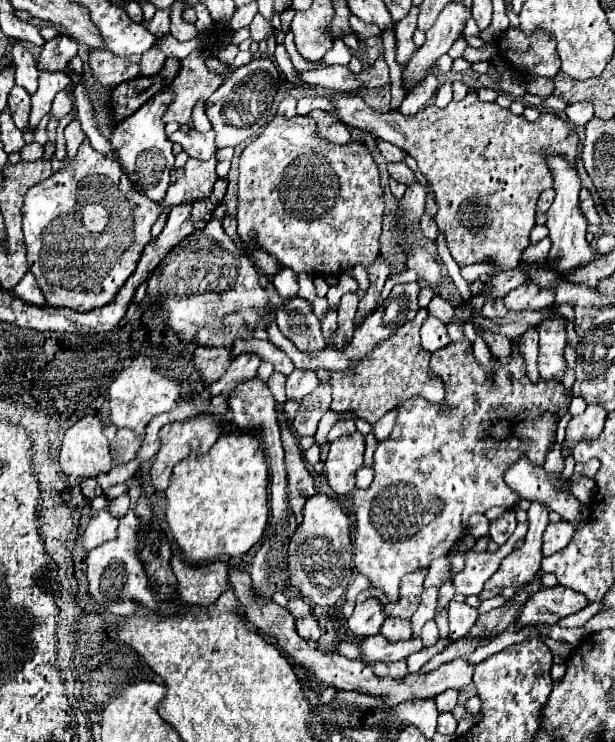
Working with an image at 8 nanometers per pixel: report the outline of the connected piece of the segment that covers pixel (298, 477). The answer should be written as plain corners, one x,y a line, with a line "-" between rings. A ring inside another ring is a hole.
283,411
279,417
279,423
281,423
281,439
287,455
285,459
287,459
287,471
289,471
289,501
291,501
293,513
297,515
297,523
301,523
301,507
305,505
307,497
319,493
319,489
315,487
315,481
303,463
303,455
287,425
287,417

